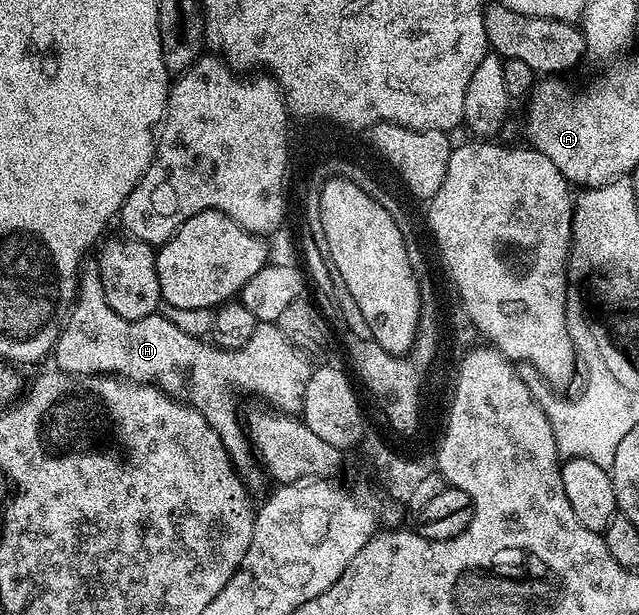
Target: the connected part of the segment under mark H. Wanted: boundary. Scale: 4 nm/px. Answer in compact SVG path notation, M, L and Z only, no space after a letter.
M86 261L81 265L81 274L77 280L77 298L69 309L64 320L61 336L57 339L55 356L56 366L69 375L115 375L129 379L133 383L147 383L150 387L158 387L167 395L188 403L219 433L223 445L227 449L233 466L241 473L246 487L256 489L263 480L263 471L255 458L255 452L247 438L246 428L237 420L237 391L245 395L258 395L262 404L283 415L297 415L304 408L307 381L311 363L289 344L287 337L278 329L276 323L258 322L255 333L251 333L251 341L239 349L225 351L209 341L202 341L195 336L183 333L167 319L154 313L142 319L124 319L107 305L103 293L103 281L96 262Z

